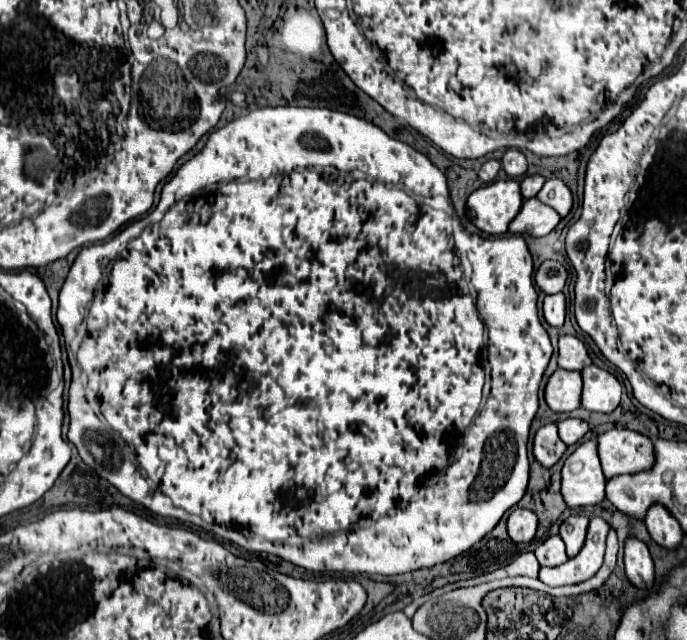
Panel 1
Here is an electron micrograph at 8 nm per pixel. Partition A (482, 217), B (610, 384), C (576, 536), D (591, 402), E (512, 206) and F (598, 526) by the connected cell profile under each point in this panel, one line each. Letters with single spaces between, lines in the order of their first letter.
A E
B D
C
F

